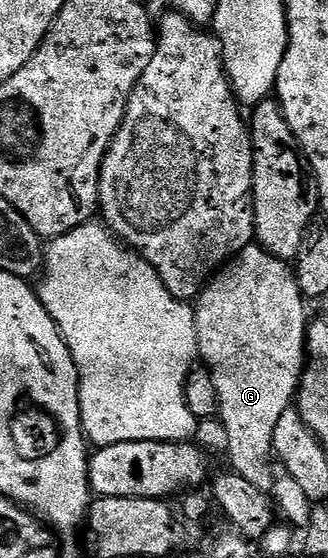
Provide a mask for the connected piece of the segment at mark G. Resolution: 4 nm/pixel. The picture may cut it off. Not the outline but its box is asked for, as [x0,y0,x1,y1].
[194,243,309,494]

